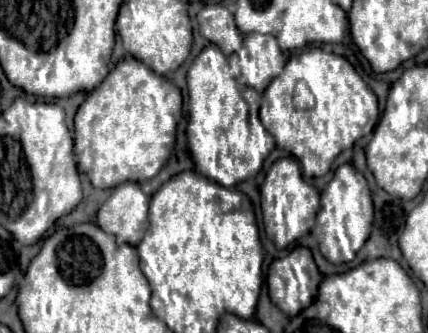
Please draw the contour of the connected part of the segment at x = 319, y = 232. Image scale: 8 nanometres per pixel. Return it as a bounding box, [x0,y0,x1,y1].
[312,163,374,263]

